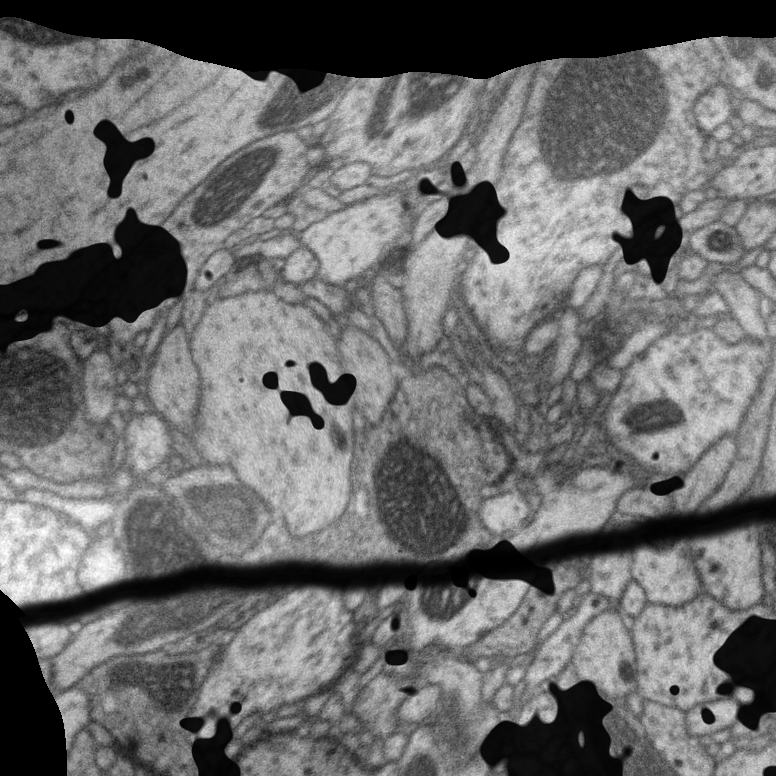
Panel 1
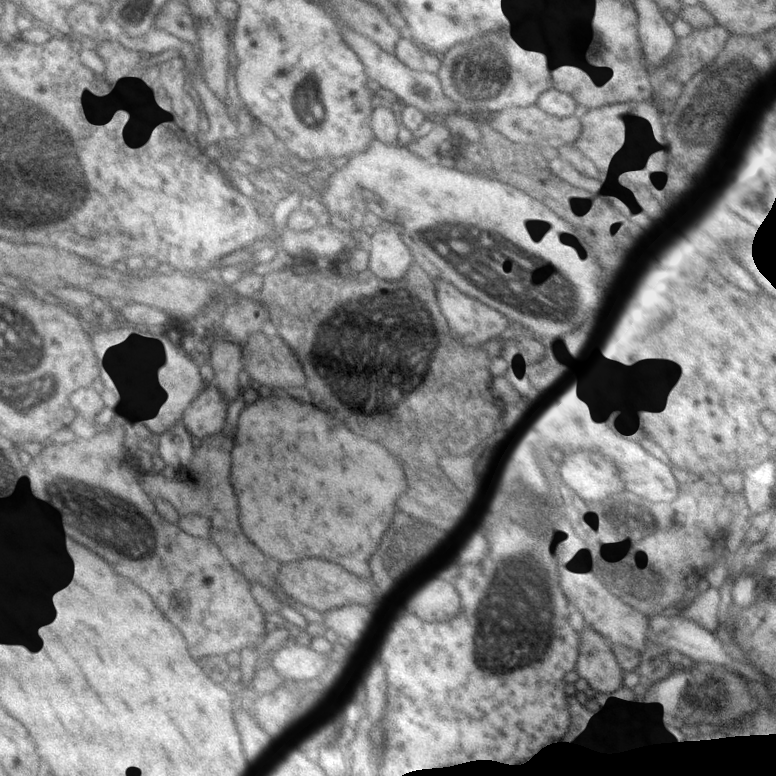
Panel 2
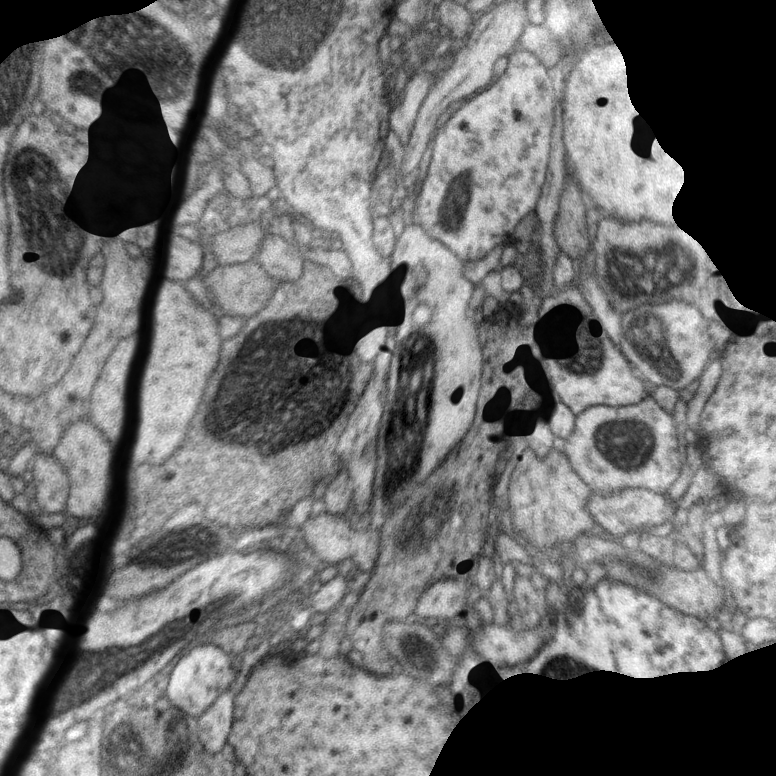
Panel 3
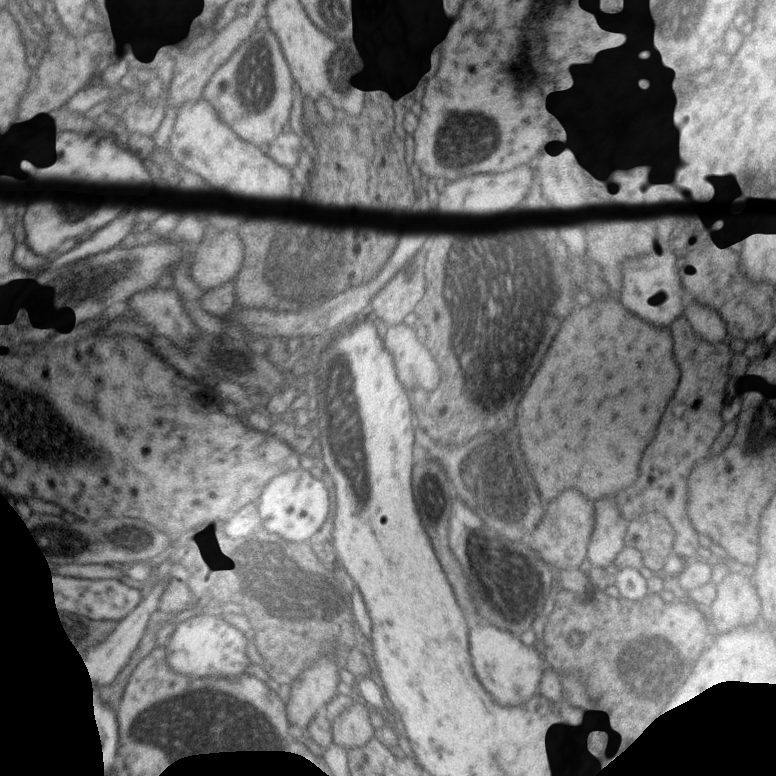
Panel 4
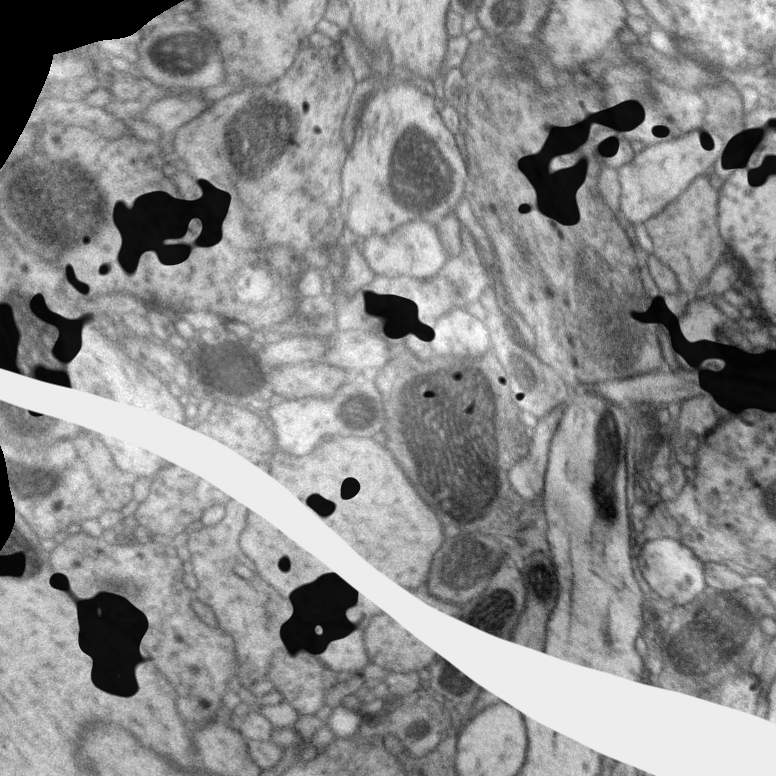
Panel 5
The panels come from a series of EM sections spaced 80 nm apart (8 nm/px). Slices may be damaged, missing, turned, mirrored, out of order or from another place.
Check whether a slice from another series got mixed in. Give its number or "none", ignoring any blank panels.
none

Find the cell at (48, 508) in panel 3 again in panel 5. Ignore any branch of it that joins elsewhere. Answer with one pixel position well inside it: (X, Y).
(341, 645)

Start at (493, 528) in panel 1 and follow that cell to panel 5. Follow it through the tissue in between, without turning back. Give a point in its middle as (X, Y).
(459, 334)

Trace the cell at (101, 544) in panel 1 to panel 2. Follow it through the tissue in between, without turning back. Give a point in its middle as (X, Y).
(433, 600)

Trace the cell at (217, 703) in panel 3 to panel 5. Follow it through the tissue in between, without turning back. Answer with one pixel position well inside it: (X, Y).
(719, 577)

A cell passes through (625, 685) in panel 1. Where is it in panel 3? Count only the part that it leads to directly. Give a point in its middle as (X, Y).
(544, 500)

